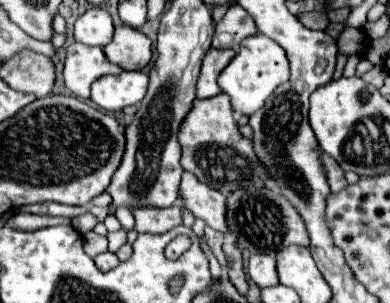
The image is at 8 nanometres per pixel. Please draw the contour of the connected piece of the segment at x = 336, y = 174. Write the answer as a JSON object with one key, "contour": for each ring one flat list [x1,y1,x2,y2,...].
{"contour":[[327,154,321,156,321,162,327,170,327,180,329,180,329,186,331,186,331,192,341,192,341,188,345,188,347,180,345,180,345,172,341,170,341,166]]}

